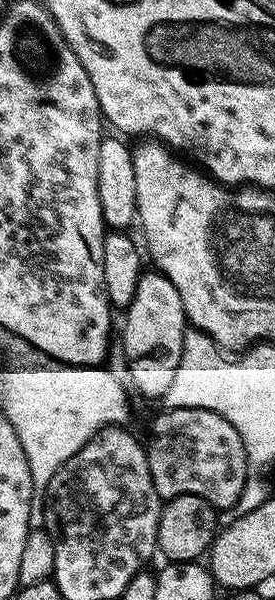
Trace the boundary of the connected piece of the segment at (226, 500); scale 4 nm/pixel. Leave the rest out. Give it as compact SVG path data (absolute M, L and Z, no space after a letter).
M168 407L162 410L154 419L147 440L151 483L155 483L157 494L162 499L199 495L218 511L232 510L251 476L251 466L239 431L215 411Z

